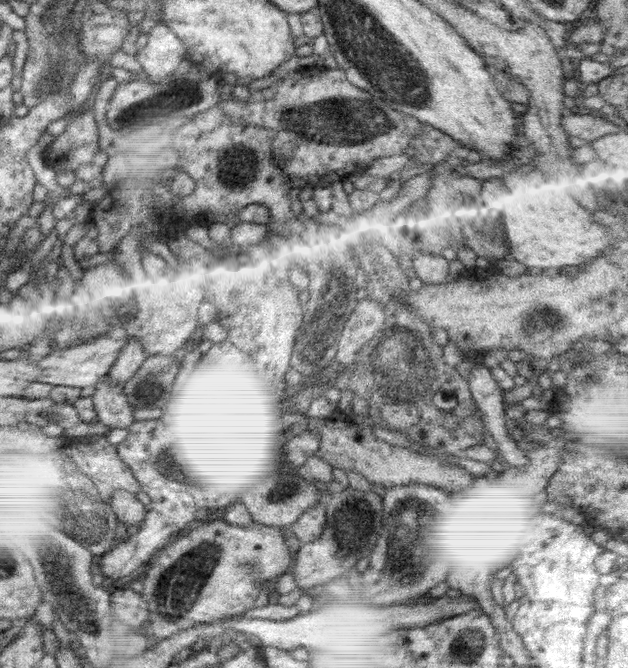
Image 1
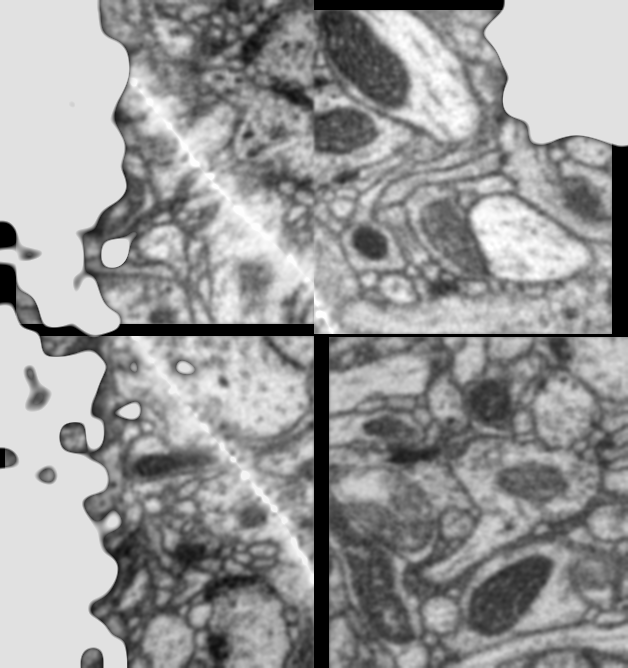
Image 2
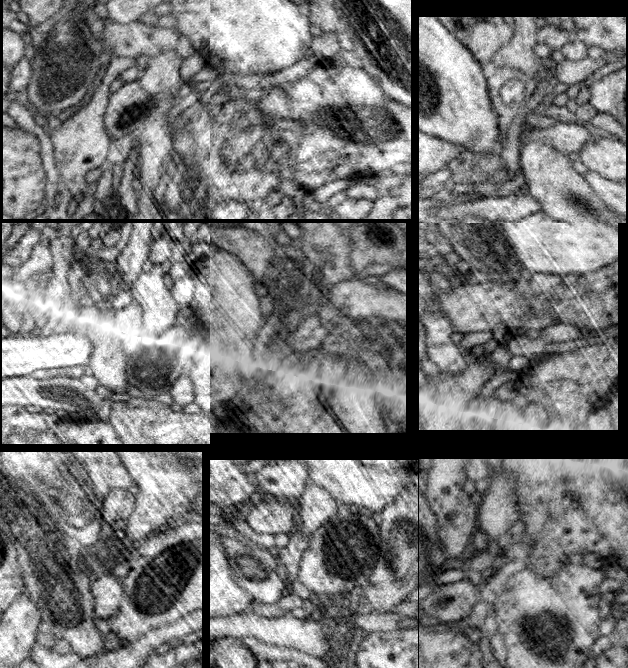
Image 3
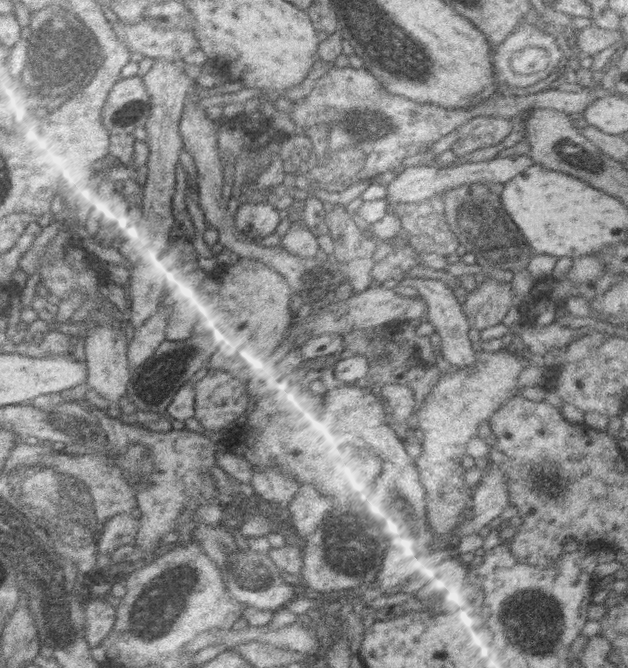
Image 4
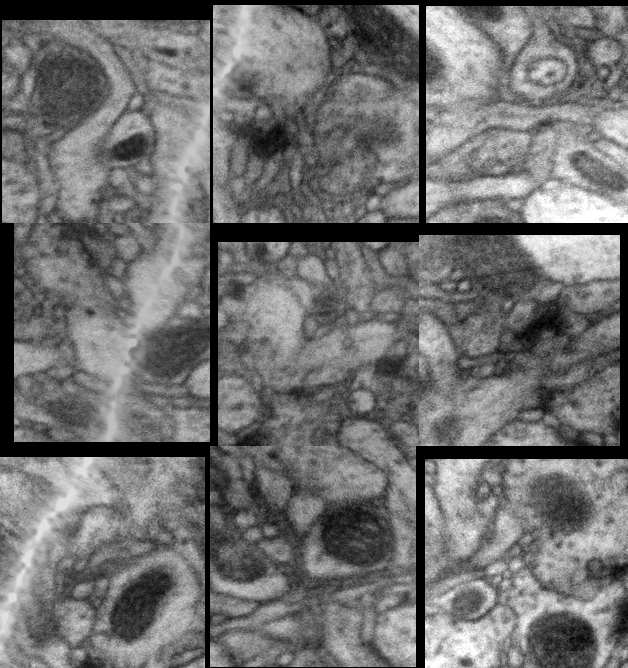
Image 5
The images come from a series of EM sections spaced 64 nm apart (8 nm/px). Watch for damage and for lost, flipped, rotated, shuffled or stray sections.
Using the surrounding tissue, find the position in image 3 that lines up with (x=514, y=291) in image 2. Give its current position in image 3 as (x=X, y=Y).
(x=532, y=279)

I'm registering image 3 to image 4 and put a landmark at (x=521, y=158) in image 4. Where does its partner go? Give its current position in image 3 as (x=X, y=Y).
(x=523, y=200)

